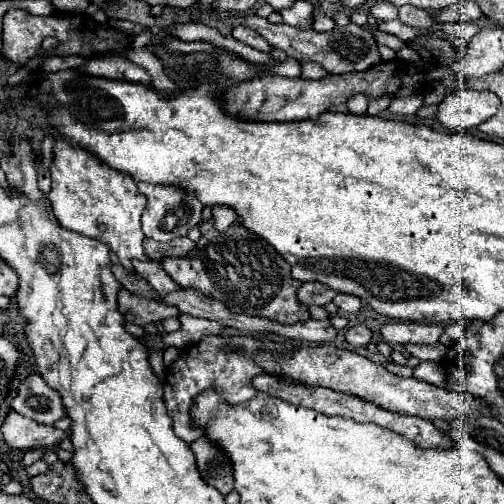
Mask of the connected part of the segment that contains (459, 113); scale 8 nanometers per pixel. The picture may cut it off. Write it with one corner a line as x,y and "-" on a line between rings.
456,90
438,104
436,120
449,132
472,130
496,114
500,100
492,92

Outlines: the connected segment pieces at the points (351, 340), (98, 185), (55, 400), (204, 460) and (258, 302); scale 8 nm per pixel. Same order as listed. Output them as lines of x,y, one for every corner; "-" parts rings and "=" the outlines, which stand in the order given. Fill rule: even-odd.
356,324
346,330
346,342
350,346
366,346
372,340
372,332
364,324
=
56,140
52,152
54,152
54,162
50,166
52,190
48,194
48,200
52,202
52,210
60,224
84,236
104,240
106,244
110,244
112,252
116,252
120,264
126,270
132,270
130,258
138,260
146,258
142,248
144,234
140,228
140,216
148,202
146,196
138,192
134,178
120,170
104,166
94,154
66,140
-
98,224
106,224
106,230
102,232
=
28,374
24,380
20,380
18,394
12,400
12,408
18,414
40,424
54,424
56,420
66,416
60,394
48,388
38,374
=
198,438
190,444
190,448
196,456
196,466
200,470
202,480
214,486
224,496
230,494
234,490
234,480
228,456
224,456
224,452
220,452
220,448
210,444
206,438
=
214,218
200,222
200,232
204,236
196,246
196,254
184,258
162,258
162,268
178,286
194,288
204,296
220,300
234,314
268,318
280,324
296,324
310,318
308,308
296,298
300,282
292,278
288,262
268,242
260,240
254,232
248,232
238,222
224,232
218,232
214,228

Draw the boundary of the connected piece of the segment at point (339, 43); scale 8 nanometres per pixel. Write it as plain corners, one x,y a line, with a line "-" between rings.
246,14
240,18
232,18
230,20
234,26
250,26
254,28
258,34
262,34
270,46
282,48
290,58
296,58
298,62
318,62
328,74
342,74
342,72
358,72
358,70
368,70
372,66
376,66
382,58
378,52
378,44
374,40
374,34
368,28
356,26
356,24
348,24
344,28
334,26
332,32
314,32
314,30
300,30
300,28
292,28
286,24
270,24
268,20
262,20
256,14

